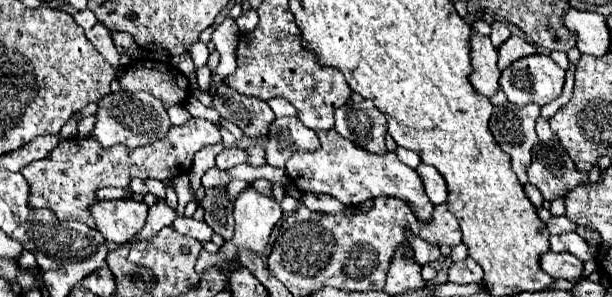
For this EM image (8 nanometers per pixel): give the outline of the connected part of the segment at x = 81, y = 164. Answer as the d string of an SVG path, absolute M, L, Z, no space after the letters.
M191 118L183 126L173 126L163 140L147 144L141 148L111 146L101 148L93 138L71 138L63 140L51 156L37 160L21 170L31 186L31 206L33 208L51 208L59 220L79 220L95 228L95 222L87 208L97 202L95 190L105 186L127 186L131 178L155 178L171 180L179 174L187 174L193 164L193 156L207 144L221 142L219 126L205 118Z

